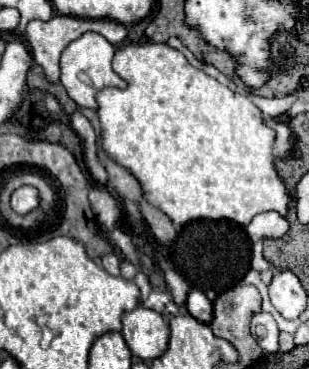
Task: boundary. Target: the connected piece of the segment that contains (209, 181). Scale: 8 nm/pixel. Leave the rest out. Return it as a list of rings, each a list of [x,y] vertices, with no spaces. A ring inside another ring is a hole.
[[[129,44],[115,52],[113,70],[127,76],[127,88],[103,88],[97,92],[97,116],[101,122],[101,150],[107,158],[127,168],[141,184],[143,196],[163,210],[173,226],[193,220],[231,220],[247,226],[253,216],[275,210],[287,216],[291,194],[275,170],[275,130],[263,124],[261,110],[243,94],[237,94],[193,68],[187,58],[167,44]]]

